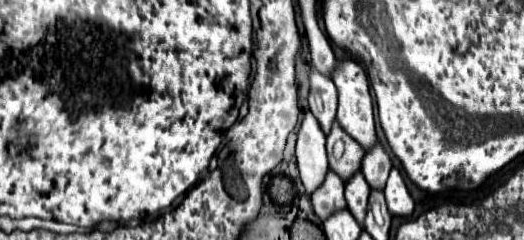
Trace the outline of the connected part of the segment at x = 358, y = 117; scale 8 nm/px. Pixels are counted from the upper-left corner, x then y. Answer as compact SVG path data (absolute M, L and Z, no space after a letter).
M341 61L337 63L337 69L333 73L333 83L339 91L339 109L337 109L337 123L341 129L351 135L365 151L371 151L371 147L377 143L375 135L375 121L373 121L373 101L369 93L369 79L363 71L363 67L357 61Z

